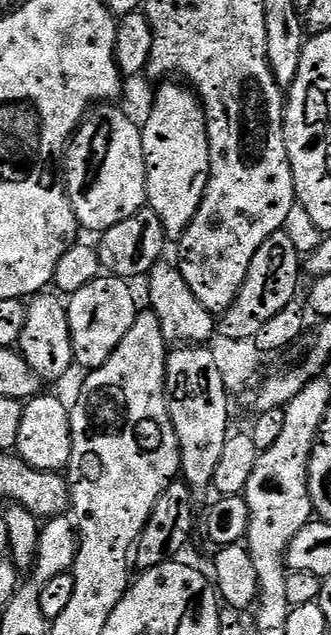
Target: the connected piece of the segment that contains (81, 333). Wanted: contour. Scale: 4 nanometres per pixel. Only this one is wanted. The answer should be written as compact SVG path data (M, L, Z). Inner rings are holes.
M102 274L96 280L87 282L83 290L68 297L71 346L78 369L92 370L104 366L137 325L139 305L129 288L132 288L130 281L123 280L120 276Z

